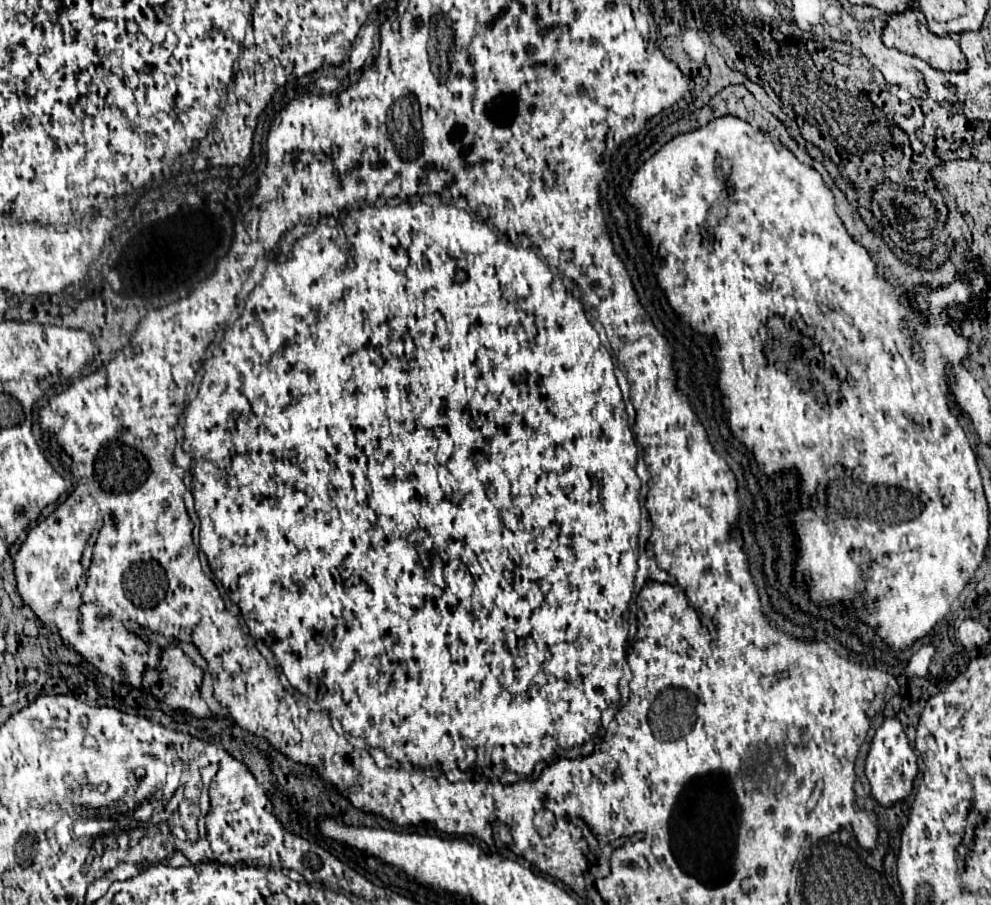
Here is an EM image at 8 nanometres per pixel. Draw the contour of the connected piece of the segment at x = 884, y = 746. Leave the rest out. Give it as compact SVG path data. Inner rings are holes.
M888 718L876 730L872 744L870 744L870 750L868 750L868 756L866 756L864 774L870 782L870 794L872 794L874 802L882 808L888 808L888 806L904 800L906 796L910 796L914 778L918 774L918 764L916 764L916 756L914 756L910 744L908 744L908 738L902 730L900 720Z

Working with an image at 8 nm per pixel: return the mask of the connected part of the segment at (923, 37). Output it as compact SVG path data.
M908 10L908 12L902 12L902 14L892 14L888 18L886 28L884 28L882 40L888 48L896 48L900 52L918 56L924 62L928 62L932 68L942 70L942 72L966 72L966 68L968 68L968 62L966 62L966 56L960 50L960 44L952 36L940 38L940 36L932 34L926 28L926 18L920 10Z

